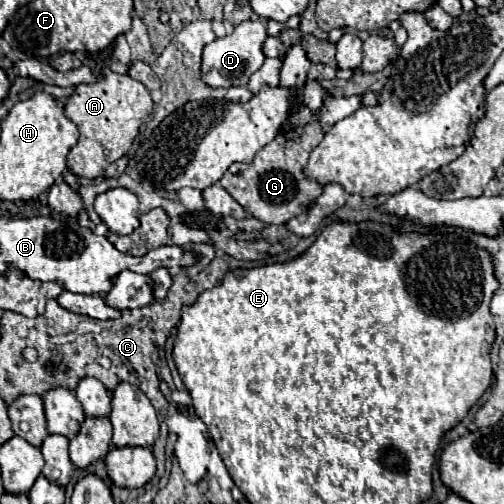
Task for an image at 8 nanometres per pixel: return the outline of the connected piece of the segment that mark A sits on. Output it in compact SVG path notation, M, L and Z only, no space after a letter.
M104 70L104 78L94 84L76 86L74 94L64 106L64 116L70 118L80 136L76 146L66 156L66 166L80 178L100 178L108 164L122 158L136 138L142 122L152 112L152 98L144 84L132 80L128 74L116 74Z

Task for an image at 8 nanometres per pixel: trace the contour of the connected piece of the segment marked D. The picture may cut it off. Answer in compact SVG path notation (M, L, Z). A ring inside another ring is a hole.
M260 18L256 22L246 20L234 28L234 32L226 38L216 38L214 42L204 46L200 76L202 82L210 88L230 88L230 86L246 86L248 78L262 66L264 52L262 42L266 40L266 20Z

